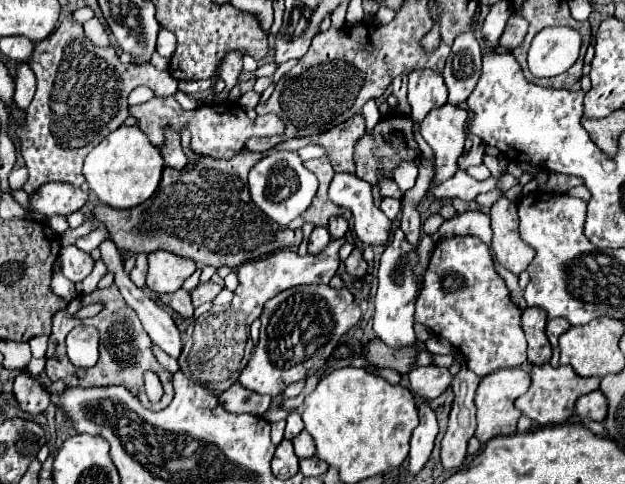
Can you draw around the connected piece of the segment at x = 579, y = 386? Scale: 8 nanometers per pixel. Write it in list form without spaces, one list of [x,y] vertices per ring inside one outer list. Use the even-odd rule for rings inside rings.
[[[549,363],[541,365],[541,367],[533,367],[531,369],[531,387],[525,395],[521,395],[517,401],[515,401],[515,407],[521,409],[523,415],[527,415],[529,419],[537,421],[539,425],[559,425],[559,423],[565,423],[571,415],[573,415],[573,407],[575,407],[575,401],[585,395],[585,393],[591,393],[595,389],[599,389],[599,377],[579,377],[575,375],[575,371],[567,365],[561,365],[561,367],[551,367]]]

